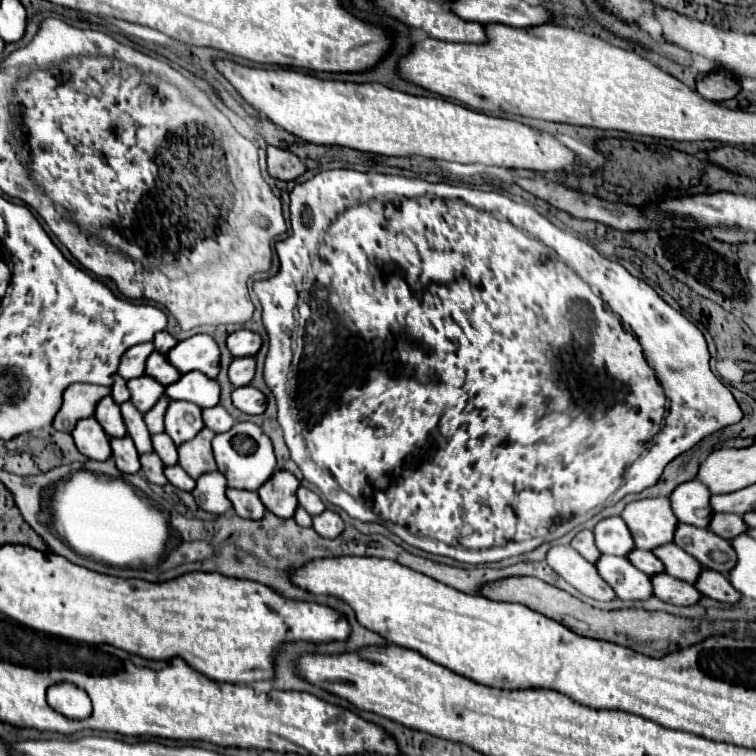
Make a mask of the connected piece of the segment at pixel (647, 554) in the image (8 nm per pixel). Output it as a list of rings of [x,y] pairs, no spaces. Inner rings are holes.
[[[634,549],[628,555],[628,561],[634,563],[636,569],[640,569],[642,573],[654,577],[658,573],[664,573],[664,563],[652,553],[652,551],[642,551],[642,549]]]

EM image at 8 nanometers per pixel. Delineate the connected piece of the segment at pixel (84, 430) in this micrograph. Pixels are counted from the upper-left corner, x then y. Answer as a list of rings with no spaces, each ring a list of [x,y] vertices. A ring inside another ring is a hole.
[[[94,417],[78,421],[76,429],[72,431],[72,437],[76,441],[78,451],[82,455],[86,455],[88,459],[106,461],[112,455],[110,437],[106,435],[106,431],[102,429],[102,425]]]

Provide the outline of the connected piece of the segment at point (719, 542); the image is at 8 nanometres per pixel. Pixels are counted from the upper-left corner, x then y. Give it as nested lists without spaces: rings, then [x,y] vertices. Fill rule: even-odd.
[[[680,523],[676,529],[674,543],[678,547],[682,547],[686,553],[690,553],[696,561],[700,561],[702,567],[706,567],[706,569],[714,569],[714,571],[728,575],[736,565],[736,553],[734,553],[734,547],[730,545],[730,541],[714,535],[710,529],[698,529],[694,525]],[[716,549],[726,551],[730,555],[730,563],[724,563],[724,565],[714,563],[708,555],[710,555],[710,551],[716,551]]]

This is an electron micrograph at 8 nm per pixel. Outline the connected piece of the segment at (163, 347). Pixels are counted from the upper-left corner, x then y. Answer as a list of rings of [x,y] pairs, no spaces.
[[[160,331],[160,333],[154,337],[154,347],[156,347],[156,351],[162,353],[162,355],[168,355],[168,351],[170,351],[176,343],[178,343],[178,341],[176,341],[168,331]]]

